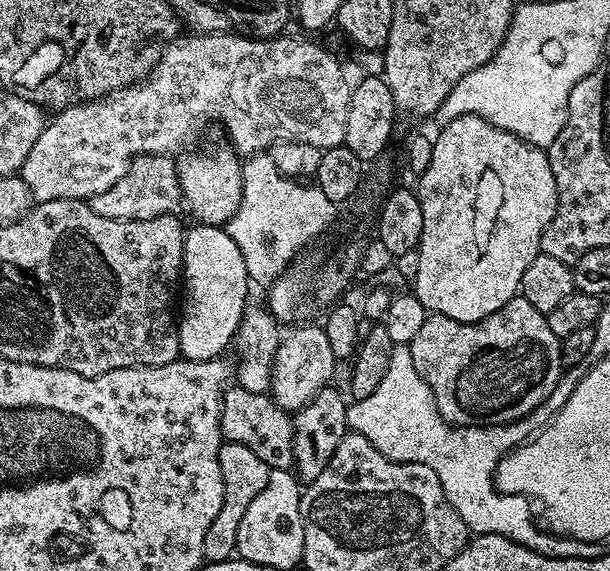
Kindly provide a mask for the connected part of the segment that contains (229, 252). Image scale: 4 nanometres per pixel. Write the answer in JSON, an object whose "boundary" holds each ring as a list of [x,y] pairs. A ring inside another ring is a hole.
{"boundary":[[[196,224],[184,235],[184,269],[182,271],[182,298],[184,294],[184,311],[178,314],[180,331],[180,352],[187,361],[209,362],[211,358],[221,357],[224,349],[233,345],[236,329],[244,315],[248,302],[250,279],[246,272],[246,260],[238,252],[238,244],[230,240],[227,229],[219,226]]]}

